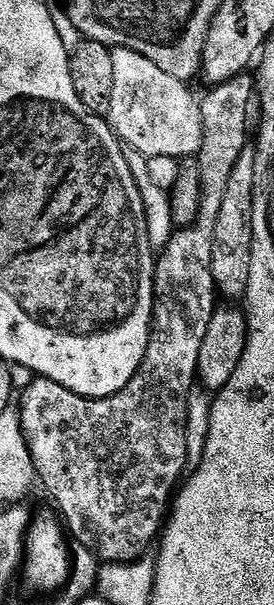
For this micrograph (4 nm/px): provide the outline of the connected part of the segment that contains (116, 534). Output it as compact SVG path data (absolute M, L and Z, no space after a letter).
M249 73L238 74L219 86L210 86L207 91L206 99L203 97L200 102L202 146L196 155L202 189L198 219L192 226L175 229L168 244L157 255L154 263L154 317L150 324L148 348L140 368L129 384L111 398L85 398L56 384L56 380L35 377L33 384L21 391L22 406L17 407L20 438L28 444L37 481L54 497L59 510L57 513L69 537L77 545L87 546L98 555L98 561L102 564L137 562L147 557L149 550L146 549L155 545L167 521L176 487L188 470L188 404L199 377L200 344L204 344L208 324L212 324L216 309L212 276L216 220L220 217L232 168L236 168L240 152L248 145L246 125L252 122L249 106L256 98L256 82Z

